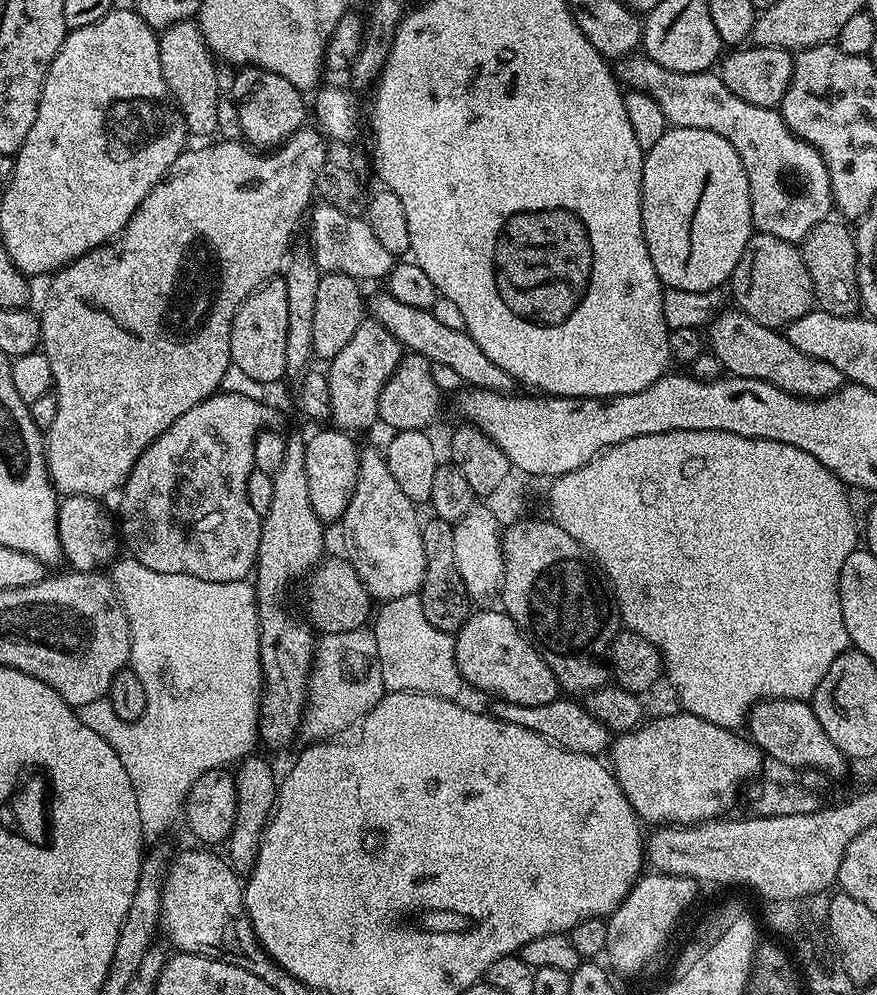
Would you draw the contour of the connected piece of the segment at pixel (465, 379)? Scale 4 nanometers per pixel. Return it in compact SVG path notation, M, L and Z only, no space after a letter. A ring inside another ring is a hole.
M380 290L373 300L371 297L370 316L382 326L386 326L386 330L390 330L390 334L394 334L397 342L409 353L426 357L432 365L438 363L447 365L458 374L458 378L465 385L485 388L493 393L508 394L513 391L512 376L506 374L502 366L494 366L494 362L490 362L490 358L482 354L478 342L474 342L474 338L470 338L468 332L454 330L445 326L443 322L438 322L438 318L434 318L434 314L429 309L406 306L404 302L398 302L398 298L391 296L387 290Z

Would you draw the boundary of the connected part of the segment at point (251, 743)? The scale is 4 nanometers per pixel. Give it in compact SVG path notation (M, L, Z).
M131 556L122 558L117 559L111 565L108 577L119 598L120 605L123 607L123 612L126 614L127 625L130 626L131 658L129 667L140 678L146 690L146 710L143 711L140 720L123 720L118 718L118 714L114 714L114 706L105 698L86 702L86 706L82 706L78 711L81 722L85 726L90 726L90 730L94 730L94 734L98 734L98 738L105 740L114 750L114 754L118 754L122 766L126 766L126 774L130 774L130 782L134 786L134 794L138 798L138 818L142 818L142 830L145 837L152 838L152 836L166 835L175 826L176 819L178 821L181 819L192 784L198 782L198 778L202 778L202 774L215 768L235 765L257 749L255 746L260 740L261 690L264 684L261 660L256 660L256 656L261 656L260 619L258 616L248 616L248 612L244 612L244 608L248 608L248 604L257 604L255 587L249 581L207 582L205 579L195 578L188 574L161 574L150 570L148 566L143 566Z

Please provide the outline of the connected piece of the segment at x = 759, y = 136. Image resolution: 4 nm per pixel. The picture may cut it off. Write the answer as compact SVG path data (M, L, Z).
M643 54L626 56L619 61L618 79L621 85L627 86L629 89L650 94L650 98L654 98L654 102L658 102L658 106L662 106L662 114L666 114L669 125L677 128L710 130L714 134L722 134L722 138L726 138L726 142L730 142L730 146L734 146L734 150L738 154L738 158L742 158L742 166L746 170L746 178L750 186L752 226L756 232L774 234L774 238L800 242L815 224L829 219L834 205L826 162L814 146L810 146L791 132L776 108L754 106L750 102L738 98L721 82L715 71L678 74L658 66L658 62L654 62L649 56Z

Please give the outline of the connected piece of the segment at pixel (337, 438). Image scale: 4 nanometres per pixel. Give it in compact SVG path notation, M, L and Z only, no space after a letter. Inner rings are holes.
M328 426L325 432L316 432L312 437L309 435L304 445L306 483L310 485L310 504L314 506L314 514L318 514L321 522L339 521L354 494L361 449L356 448L351 438L353 439L347 431Z

